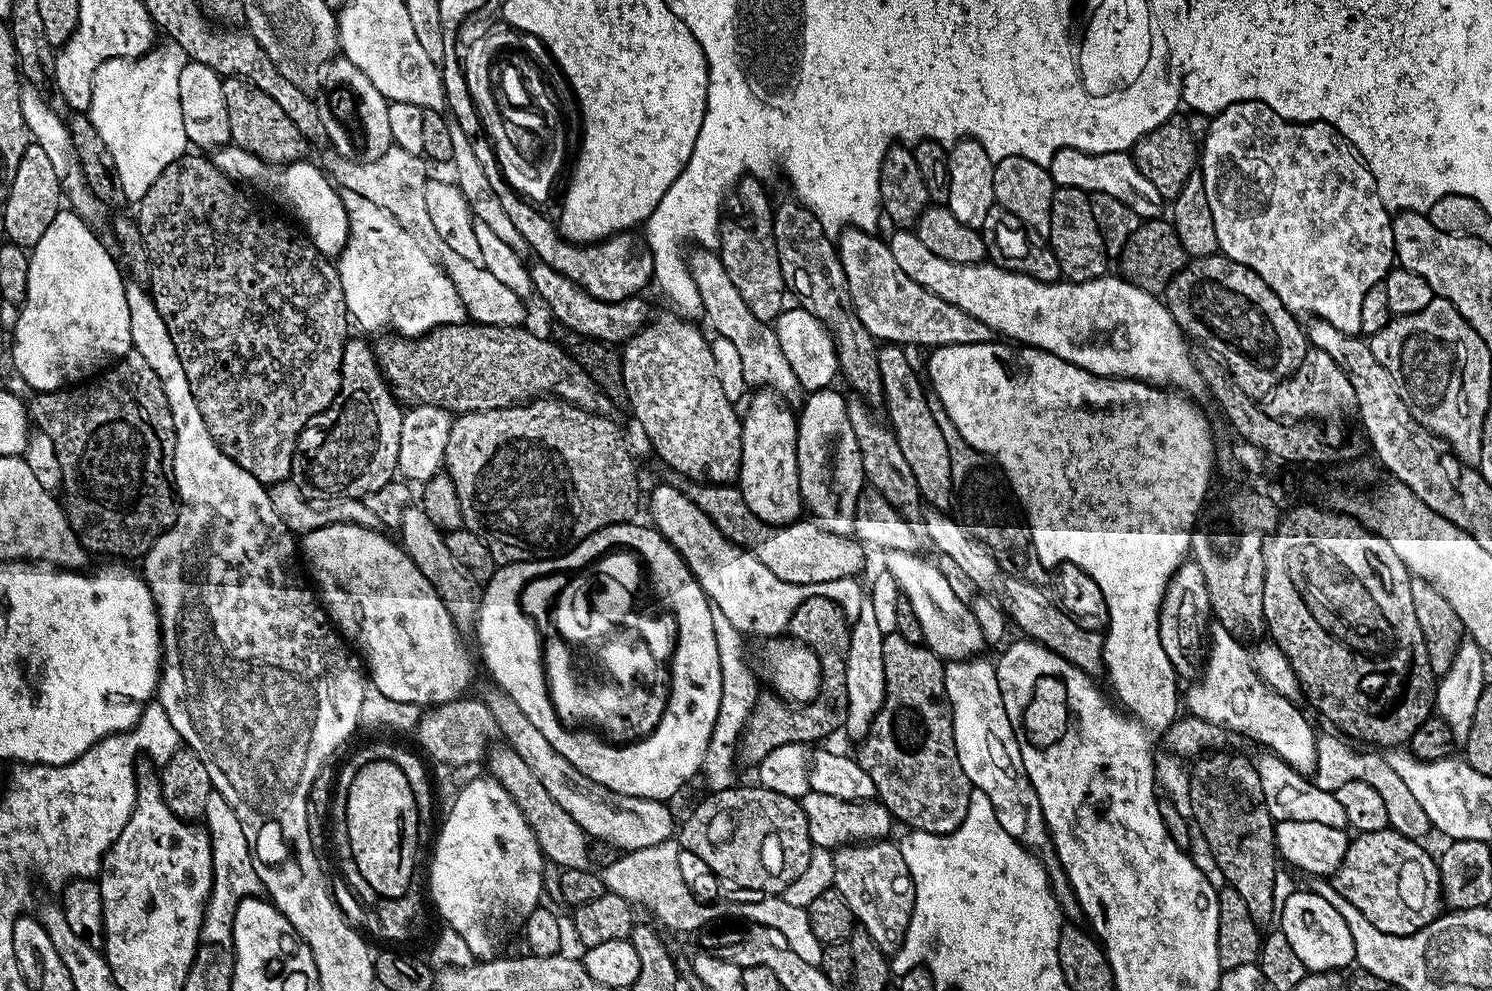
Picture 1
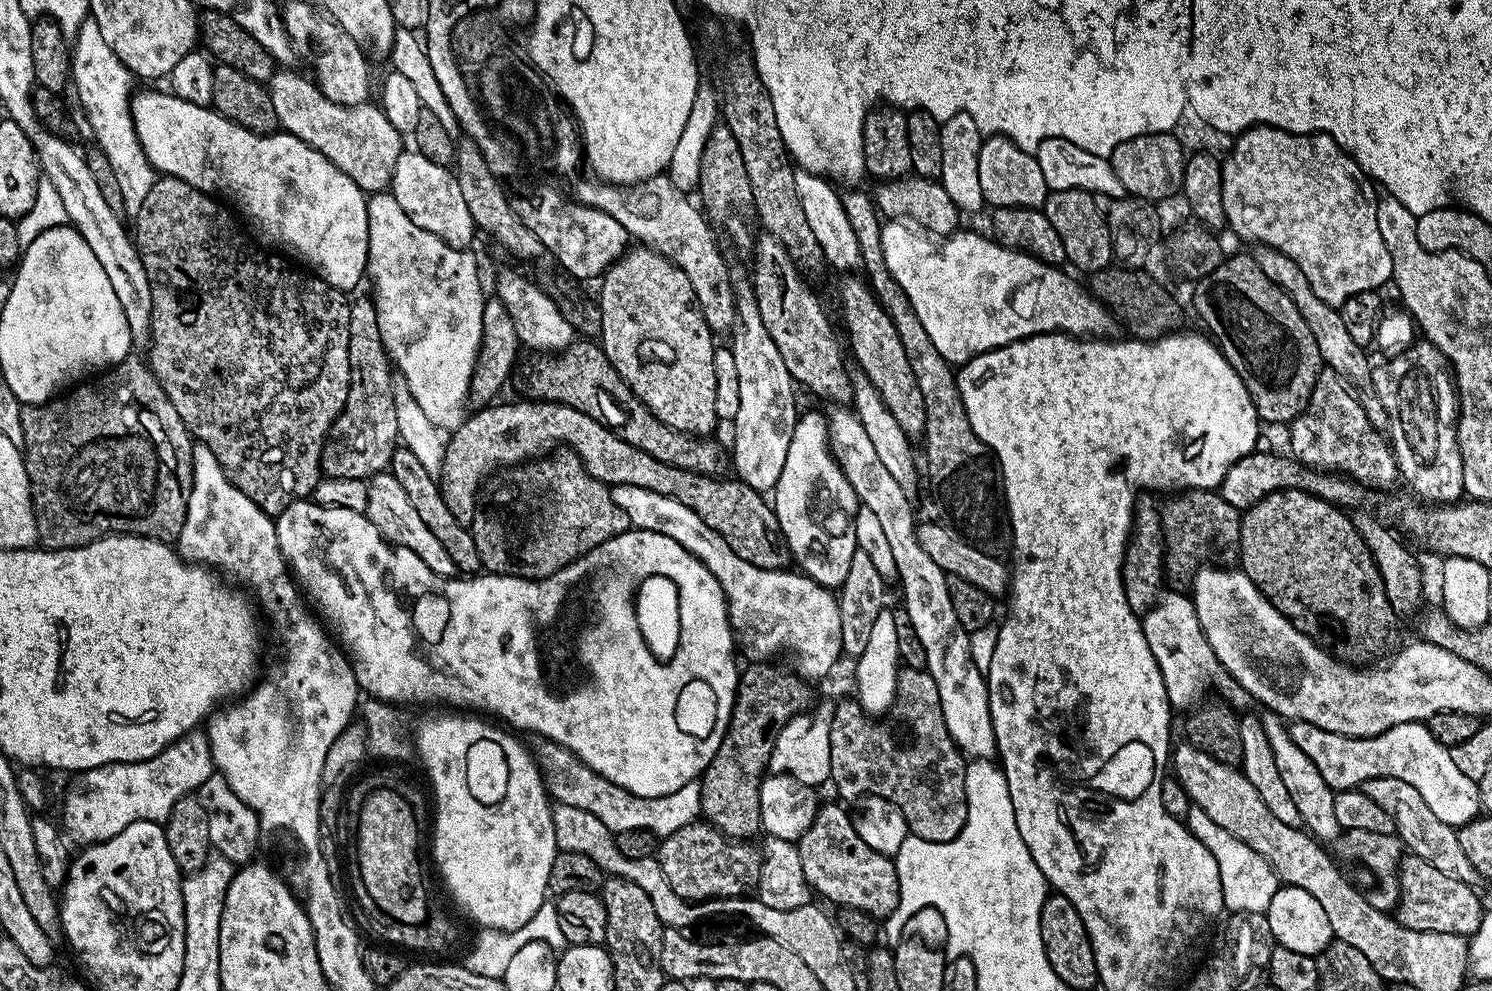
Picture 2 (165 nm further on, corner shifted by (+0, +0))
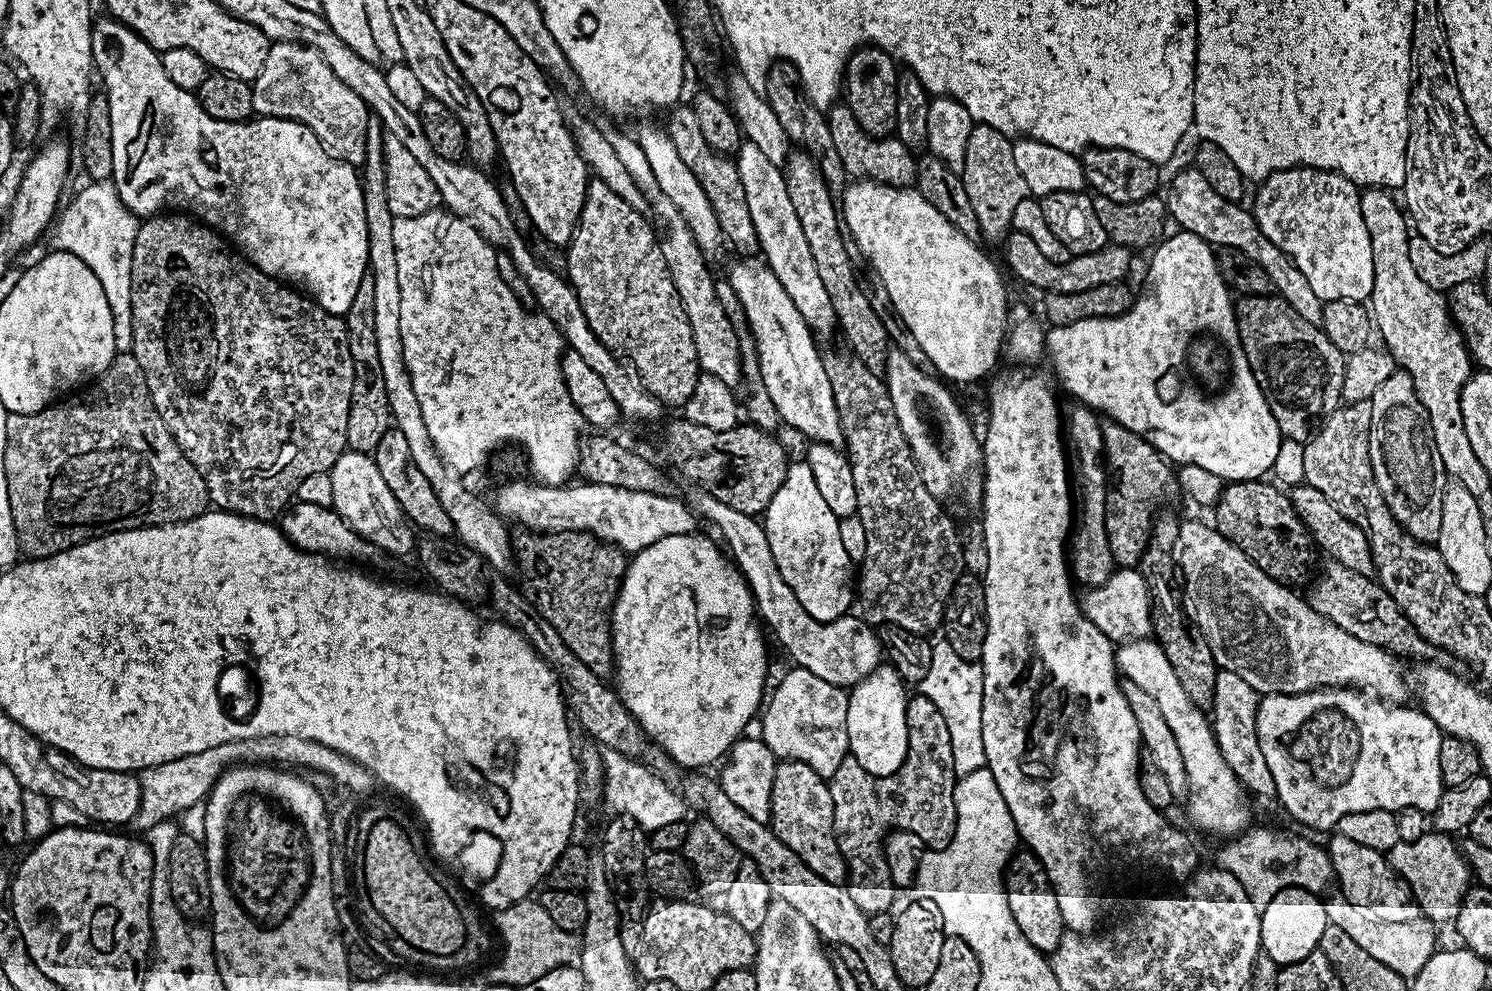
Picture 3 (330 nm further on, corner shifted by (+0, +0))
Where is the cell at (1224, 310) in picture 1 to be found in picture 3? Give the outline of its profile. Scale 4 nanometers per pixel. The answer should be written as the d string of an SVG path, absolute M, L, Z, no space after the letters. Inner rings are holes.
M1275 294L1267 296L1241 295L1235 301L1236 330L1235 339L1238 347L1246 354L1250 370L1266 398L1266 406L1270 406L1270 414L1274 414L1274 422L1278 422L1278 430L1285 441L1312 439L1322 417L1329 410L1341 403L1345 353L1339 352L1317 325L1306 322L1298 310L1294 310L1282 297Z

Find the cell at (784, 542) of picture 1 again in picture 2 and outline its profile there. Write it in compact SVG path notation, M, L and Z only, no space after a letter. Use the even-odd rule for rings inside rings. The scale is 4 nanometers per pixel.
M527 399L517 404L496 402L473 411L473 416L469 420L468 417L463 419L447 437L438 483L446 506L450 506L450 514L454 514L461 524L471 525L478 507L476 483L491 468L499 464L516 464L527 456L539 457L543 448L567 446L583 460L584 469L603 484L642 486L654 490L654 494L666 494L666 498L682 502L682 506L694 510L694 514L698 514L710 530L726 538L726 546L730 546L738 558L746 558L746 562L759 568L784 570L789 567L788 545L780 534L775 507L769 501L767 504L764 501L767 499L743 480L720 480L724 478L703 476L700 472L658 462L658 458L650 458L650 454L630 446L630 442L622 442L622 438L615 436L606 426L594 422L594 418L582 414L582 410L574 410L552 400Z

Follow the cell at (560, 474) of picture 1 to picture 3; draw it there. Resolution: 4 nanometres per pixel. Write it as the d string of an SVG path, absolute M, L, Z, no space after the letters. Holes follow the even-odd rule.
M524 530L514 540L514 572L520 575L519 587L525 596L535 604L551 626L558 630L562 641L601 678L613 671L612 630L610 613L612 602L620 592L620 583L628 569L629 557L612 542L589 536L586 532L534 532Z

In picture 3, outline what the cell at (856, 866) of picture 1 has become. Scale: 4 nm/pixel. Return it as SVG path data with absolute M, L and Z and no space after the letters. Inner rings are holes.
M784 760L777 763L774 774L774 790L772 791L772 815L770 817L770 827L776 833L778 839L783 844L790 846L818 878L826 878L826 882L841 883L846 876L846 865L844 855L838 850L836 845L836 835L834 834L834 802L830 798L828 780L822 778L810 766L806 766L797 760Z

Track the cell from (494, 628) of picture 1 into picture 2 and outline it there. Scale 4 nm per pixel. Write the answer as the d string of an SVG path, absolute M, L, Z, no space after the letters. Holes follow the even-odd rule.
M308 498L296 500L290 506L286 506L286 510L282 510L279 516L275 517L275 522L278 546L282 550L284 560L288 563L291 575L298 581L303 595L311 601L314 608L314 603L316 603L317 609L315 608L315 611L322 617L323 623L327 625L331 635L338 641L339 647L352 661L356 669L357 685L361 689L368 688L367 695L369 697L391 702L396 706L424 704L427 700L441 700L444 704L453 704L456 707L453 709L456 710L463 709L460 707L465 704L468 707L465 709L475 710L480 714L488 714L488 711L497 712L505 720L505 722L503 721L505 725L513 724L513 726L508 726L513 729L521 728L524 732L537 732L537 737L560 743L602 778L616 783L617 786L626 789L632 795L646 799L673 794L686 783L699 781L706 766L710 766L710 762L726 734L728 723L732 717L732 707L736 701L737 649L734 647L732 627L728 621L728 603L724 597L722 586L718 586L718 578L714 578L714 574L710 574L710 570L706 570L704 563L694 554L690 554L690 550L678 546L678 542L674 542L674 538L666 538L666 534L658 534L650 530L632 528L617 536L611 536L606 542L594 546L594 550L590 550L586 555L578 557L577 560L560 569L554 579L548 578L541 583L539 580L527 580L521 576L497 576L495 574L476 574L471 578L439 576L430 570L430 566L426 566L426 562L422 562L422 558L418 558L418 554L405 548L393 546L385 540L380 535L378 526L374 526L374 522L370 522L364 512L355 512L345 508L327 508L321 504L313 504ZM584 572L589 572L592 575L592 584L599 596L603 597L605 593L608 595L608 592L612 595L609 600L607 597L606 611L598 620L598 628L593 629L593 633L590 634L594 653L592 670L596 681L592 683L592 688L587 688L584 692L576 692L576 696L565 694L562 698L558 698L551 695L548 688L545 688L545 684L542 683L543 668L536 655L533 623L535 620L552 620L552 612L556 612L556 604L560 604L560 599L562 599L558 585L580 582L580 576L584 576ZM648 572L668 572L668 576L672 576L672 582L680 584L680 601L682 601L684 608L684 648L680 648L680 656L677 656L677 661L672 663L663 664L649 649L646 649L643 641L644 629L640 628L636 621L634 602L632 601L634 598L632 584L636 584L636 580L640 580L640 576L648 576Z

